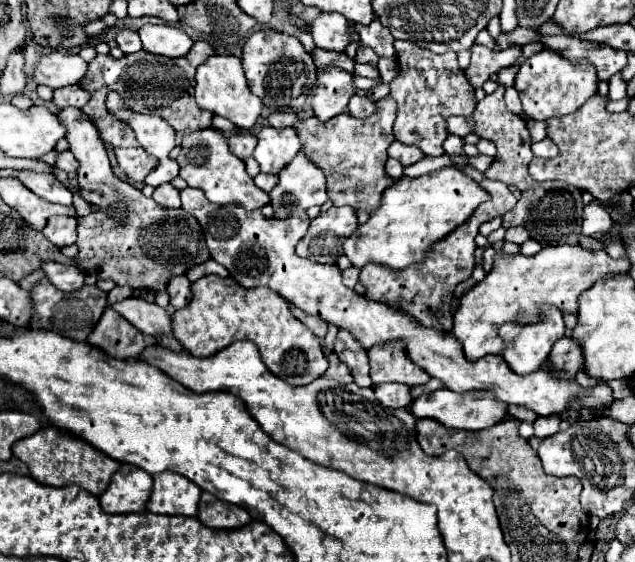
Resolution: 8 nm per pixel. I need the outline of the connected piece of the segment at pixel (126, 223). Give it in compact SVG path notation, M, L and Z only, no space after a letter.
M65 108L59 112L59 120L63 124L63 128L67 130L65 138L69 142L69 150L73 152L73 156L79 162L79 170L77 170L77 182L79 182L79 190L85 202L89 202L91 206L97 206L99 210L77 218L77 256L75 256L75 266L83 272L83 274L93 274L97 278L111 278L117 286L131 286L137 290L153 290L153 292L161 292L165 290L165 284L169 278L173 276L181 276L185 274L189 268L203 264L211 258L207 246L205 246L205 236L203 230L199 228L199 222L185 212L183 208L179 210L171 210L171 208L163 208L159 206L153 198L145 198L141 194L141 190L137 190L135 186L115 178L109 158L107 158L107 150L103 146L103 140L99 140L99 134L95 132L95 124L91 124L91 120L87 120L87 116L83 116L81 110L77 108Z

